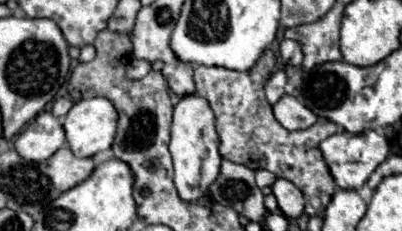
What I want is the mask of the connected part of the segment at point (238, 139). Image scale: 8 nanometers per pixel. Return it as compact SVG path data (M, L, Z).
M266 49L256 65L248 71L232 71L224 67L206 67L196 65L194 67L194 83L196 83L196 95L204 97L210 103L214 115L216 115L216 129L220 135L220 153L224 159L232 163L242 163L250 169L268 169L276 177L290 179L306 199L306 213L318 215L318 209L314 207L314 201L322 205L322 209L330 203L332 195L336 193L336 183L328 171L328 165L322 159L322 153L318 149L320 141L334 135L338 127L328 121L326 117L320 117L312 127L304 131L288 131L284 129L272 115L272 107L264 97L264 83L274 71L274 53Z

